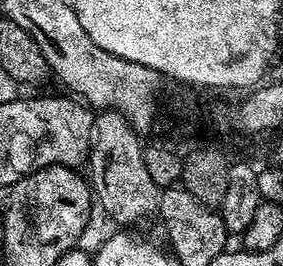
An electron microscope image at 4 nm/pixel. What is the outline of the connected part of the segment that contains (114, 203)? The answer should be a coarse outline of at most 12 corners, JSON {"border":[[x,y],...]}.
{"border":[[117,111],[94,119],[90,186],[116,225],[160,210],[141,136]]}

